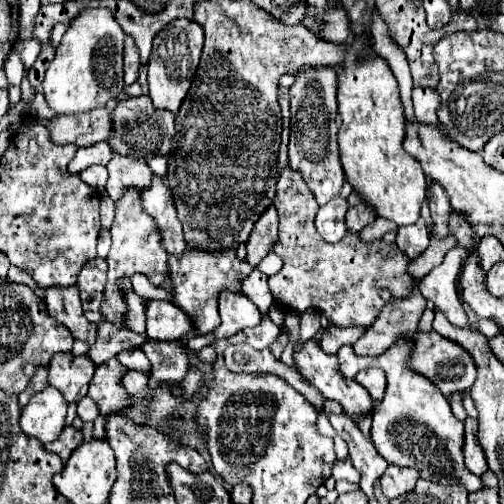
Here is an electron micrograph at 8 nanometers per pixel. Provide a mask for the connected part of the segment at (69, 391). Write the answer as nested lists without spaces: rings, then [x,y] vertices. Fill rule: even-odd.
[[[59,353],[49,365],[49,385],[59,389],[67,403],[77,403],[87,395],[93,373],[95,365],[87,355],[75,357],[71,353]]]

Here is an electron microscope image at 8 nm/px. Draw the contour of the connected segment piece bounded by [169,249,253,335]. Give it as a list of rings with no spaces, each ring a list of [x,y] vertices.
[[[235,249],[227,253],[183,253],[183,257],[169,257],[169,279],[173,285],[173,299],[171,303],[185,311],[195,327],[195,335],[213,333],[219,325],[219,311],[217,311],[217,297],[221,291],[235,291],[243,293],[241,283],[253,269],[239,261]]]

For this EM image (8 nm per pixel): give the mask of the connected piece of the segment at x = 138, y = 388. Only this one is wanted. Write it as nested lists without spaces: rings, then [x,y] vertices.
[[[127,371],[127,375],[123,377],[123,385],[131,395],[135,395],[135,393],[141,393],[143,389],[149,387],[149,377],[139,371]]]

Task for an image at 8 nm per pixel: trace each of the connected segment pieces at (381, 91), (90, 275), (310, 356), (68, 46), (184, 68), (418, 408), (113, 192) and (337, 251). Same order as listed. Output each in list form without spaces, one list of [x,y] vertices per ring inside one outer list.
[[[375,57],[355,65],[347,65],[347,69],[339,71],[339,89],[337,89],[337,101],[339,101],[339,115],[343,119],[343,125],[339,127],[339,151],[341,151],[341,165],[345,171],[347,183],[353,187],[353,191],[375,211],[377,217],[389,219],[397,225],[411,225],[419,219],[421,205],[425,201],[425,189],[427,179],[425,173],[415,157],[411,157],[403,149],[403,137],[405,137],[405,113],[399,99],[399,85],[395,75],[391,73],[387,61],[383,57]]]
[[[99,257],[95,261],[89,261],[79,273],[77,289],[81,293],[85,317],[91,323],[103,323],[105,321],[101,317],[101,299],[103,299],[105,283],[107,283],[107,263]]]
[[[315,341],[305,343],[303,349],[295,353],[295,363],[297,363],[299,373],[301,373],[309,383],[313,383],[313,385],[321,391],[321,395],[323,395],[325,399],[333,399],[333,401],[341,403],[343,413],[345,413],[349,419],[357,419],[357,417],[369,415],[369,413],[373,411],[375,401],[371,399],[371,395],[367,393],[367,389],[361,387],[361,385],[359,385],[357,381],[353,381],[353,379],[345,379],[345,377],[339,373],[339,369],[337,369],[335,355],[323,353],[323,351],[319,349],[319,343],[315,343]]]
[[[109,9],[81,11],[63,35],[41,83],[49,109],[57,115],[77,115],[117,99],[123,93],[123,39],[125,33]]]
[[[175,19],[169,23],[155,39],[153,39],[153,53],[149,57],[149,97],[153,101],[155,109],[167,109],[171,113],[177,113],[189,87],[193,81],[193,75],[199,65],[203,49],[203,29],[195,25],[191,19]]]
[[[399,341],[387,353],[371,357],[369,367],[379,367],[387,373],[387,389],[383,401],[373,411],[371,441],[381,457],[399,467],[419,469],[423,479],[439,481],[441,485],[455,485],[457,481],[471,493],[483,487],[463,461],[463,423],[451,413],[449,401],[427,381],[407,369],[407,357],[411,355],[411,341]]]
[[[113,153],[107,169],[109,181],[105,185],[105,195],[113,201],[119,201],[129,189],[137,189],[141,193],[151,187],[153,171],[145,161],[139,161],[137,157],[123,157]]]
[[[289,167],[283,169],[277,179],[273,207],[279,213],[279,241],[273,251],[285,265],[277,275],[271,275],[269,289],[281,307],[295,313],[315,309],[325,313],[335,325],[369,327],[385,305],[379,295],[381,289],[389,289],[395,299],[411,295],[415,287],[413,277],[407,273],[411,259],[403,257],[395,243],[361,243],[357,233],[347,233],[339,243],[331,245],[319,237],[313,223],[319,205],[307,185],[303,185],[299,173]]]

